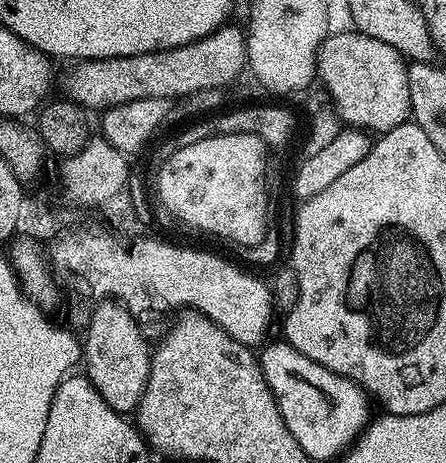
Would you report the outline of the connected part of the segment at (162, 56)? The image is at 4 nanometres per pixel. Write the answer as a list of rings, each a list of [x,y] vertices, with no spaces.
[[[226,24],[215,32],[203,36],[186,46],[176,46],[170,50],[155,50],[152,54],[136,54],[122,58],[91,58],[76,63],[73,75],[69,78],[68,97],[79,106],[84,106],[90,111],[100,111],[106,106],[118,106],[131,100],[147,100],[148,98],[168,98],[170,100],[187,96],[189,92],[200,89],[229,88],[247,66],[247,34],[232,24]]]

